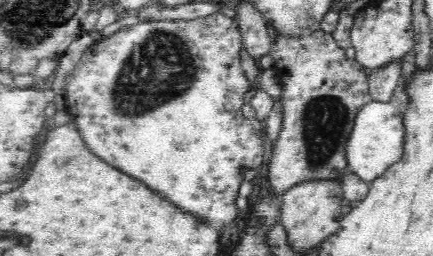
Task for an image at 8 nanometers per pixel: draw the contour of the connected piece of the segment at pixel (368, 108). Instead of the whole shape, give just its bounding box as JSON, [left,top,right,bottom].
[343,101,403,184]

